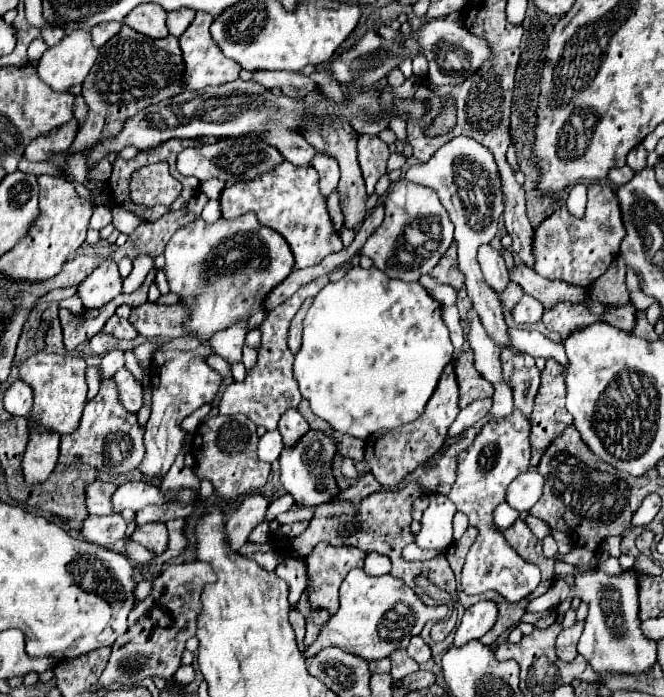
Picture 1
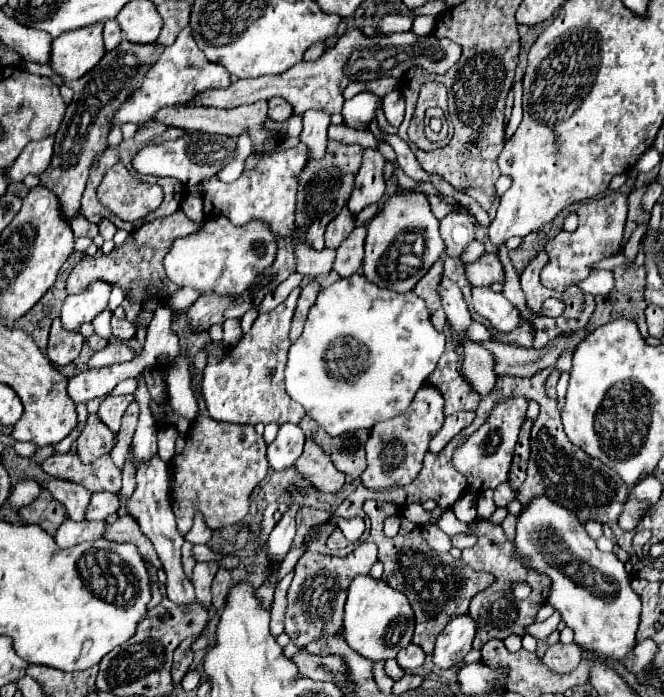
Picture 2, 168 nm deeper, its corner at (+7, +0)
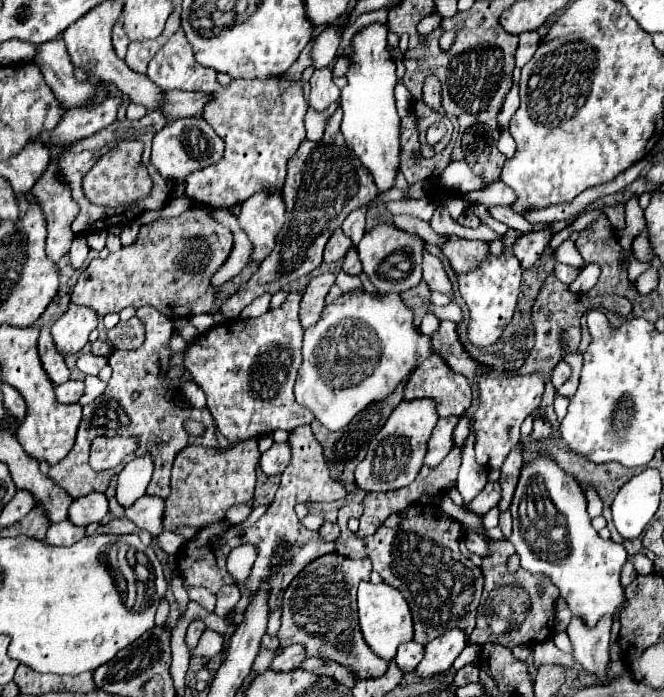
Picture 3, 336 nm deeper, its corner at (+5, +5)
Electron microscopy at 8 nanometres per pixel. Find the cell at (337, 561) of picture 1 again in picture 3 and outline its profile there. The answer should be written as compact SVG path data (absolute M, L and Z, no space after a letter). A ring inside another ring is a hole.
M336 552L324 554L312 560L302 574L298 574L284 592L282 626L278 632L280 646L302 642L308 656L326 658L328 662L340 662L356 670L358 678L374 678L386 672L388 662L374 656L366 646L358 626L356 612L356 588L362 580L368 580L372 572L370 558L346 558Z

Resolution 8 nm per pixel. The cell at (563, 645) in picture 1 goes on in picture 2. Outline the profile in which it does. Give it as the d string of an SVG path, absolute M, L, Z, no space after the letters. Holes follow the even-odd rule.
M556 643L552 647L546 649L544 657L542 657L542 663L554 671L554 673L560 673L560 675L566 675L566 673L572 673L578 663L580 663L580 647L576 643L570 643L570 645L562 645L562 643Z

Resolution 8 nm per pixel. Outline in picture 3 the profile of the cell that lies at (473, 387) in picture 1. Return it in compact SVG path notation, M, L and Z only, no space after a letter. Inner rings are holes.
M432 354L410 374L404 398L434 398L440 416L462 416L472 400L470 380L454 372L440 354Z

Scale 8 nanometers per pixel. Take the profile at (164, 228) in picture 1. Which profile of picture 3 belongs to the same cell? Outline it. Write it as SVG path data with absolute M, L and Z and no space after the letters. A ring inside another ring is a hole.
M192 208L176 218L158 218L140 226L134 244L122 246L104 260L92 260L78 276L72 290L72 302L84 304L86 292L86 304L100 316L120 312L126 306L140 308L146 304L152 304L168 318L212 312L214 288L210 286L210 278L224 264L230 250L232 232L214 222L202 208Z

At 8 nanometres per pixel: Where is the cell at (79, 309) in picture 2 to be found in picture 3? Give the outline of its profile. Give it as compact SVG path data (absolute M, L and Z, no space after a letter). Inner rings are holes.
M70 302L68 310L52 324L52 336L58 350L62 354L78 352L88 342L88 336L96 328L96 324L96 310Z

